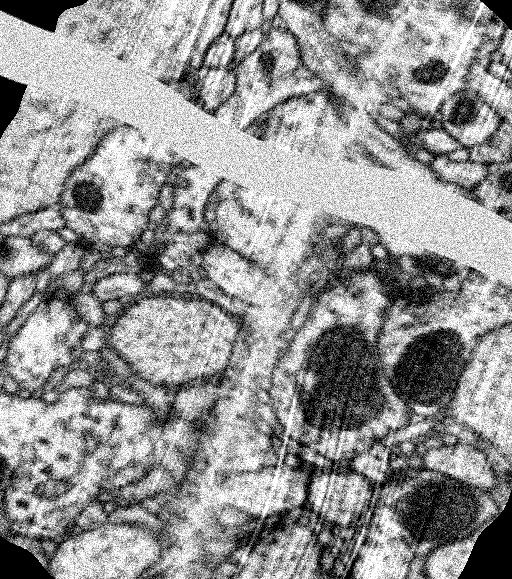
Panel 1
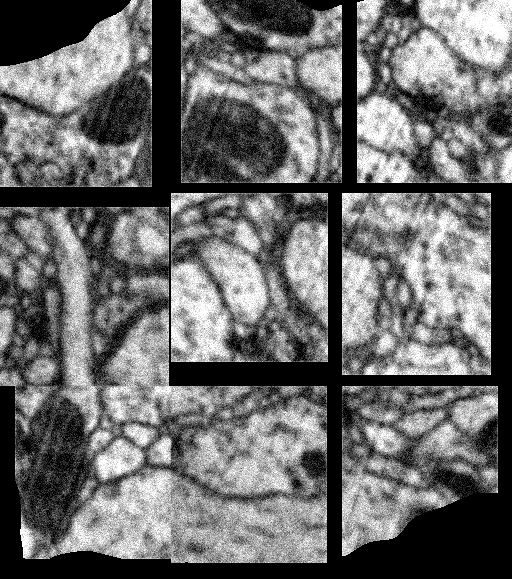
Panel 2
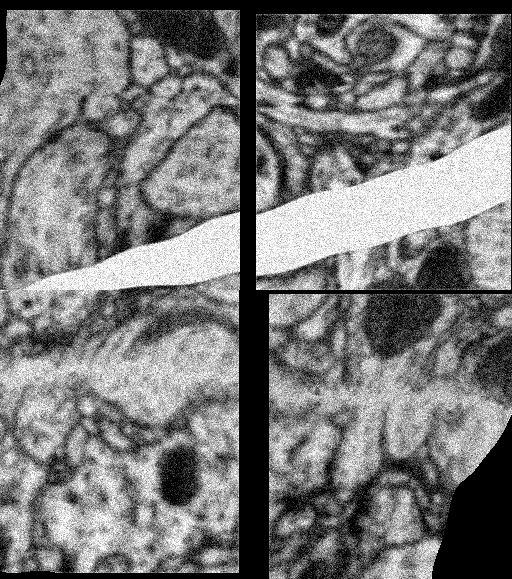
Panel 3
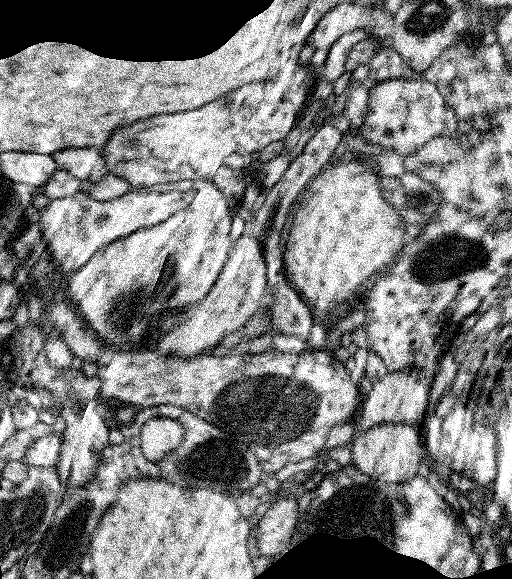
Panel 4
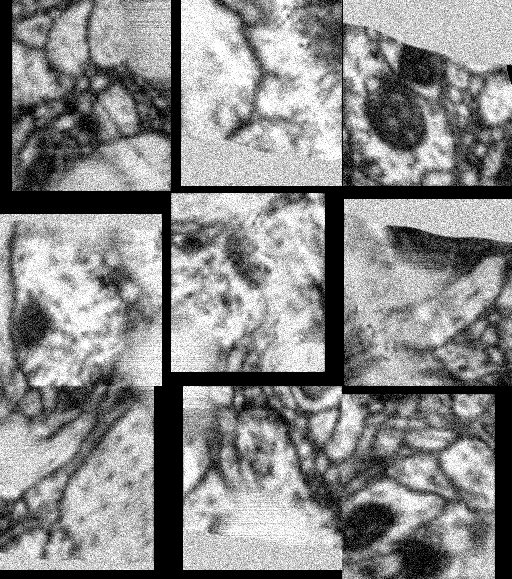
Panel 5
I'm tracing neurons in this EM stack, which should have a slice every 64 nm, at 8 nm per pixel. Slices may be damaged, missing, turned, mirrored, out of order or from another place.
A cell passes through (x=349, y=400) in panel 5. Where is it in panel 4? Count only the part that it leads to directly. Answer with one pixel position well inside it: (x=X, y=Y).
(x=340, y=19)

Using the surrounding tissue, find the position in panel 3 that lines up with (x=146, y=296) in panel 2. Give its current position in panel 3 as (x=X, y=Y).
(x=292, y=165)

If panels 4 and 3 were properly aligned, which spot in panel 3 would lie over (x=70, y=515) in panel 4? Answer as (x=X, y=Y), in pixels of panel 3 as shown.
(x=499, y=91)

